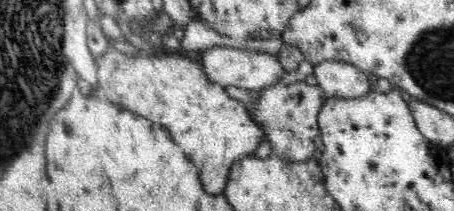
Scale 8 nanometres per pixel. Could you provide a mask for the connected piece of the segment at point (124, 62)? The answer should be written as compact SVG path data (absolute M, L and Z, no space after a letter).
M106 50L96 58L95 72L98 72L98 94L148 120L154 120L170 130L172 140L182 148L182 152L196 166L205 194L222 194L228 181L230 167L241 158L252 155L259 142L264 139L264 131L251 116L247 105L228 97L226 91L214 85L205 75L197 60L176 57L172 53L151 54L149 56L126 55L117 50Z

